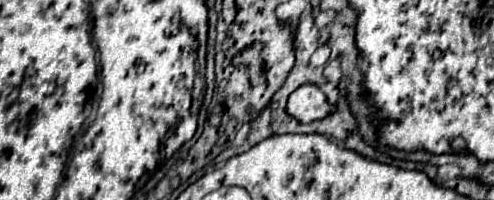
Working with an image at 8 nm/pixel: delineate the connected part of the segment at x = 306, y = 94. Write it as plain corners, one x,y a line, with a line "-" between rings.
305,84
297,88
287,102
287,112
295,116
299,122
313,122
313,120
323,120
325,116
333,114
337,106
329,104
325,100
325,94
319,86
315,84

